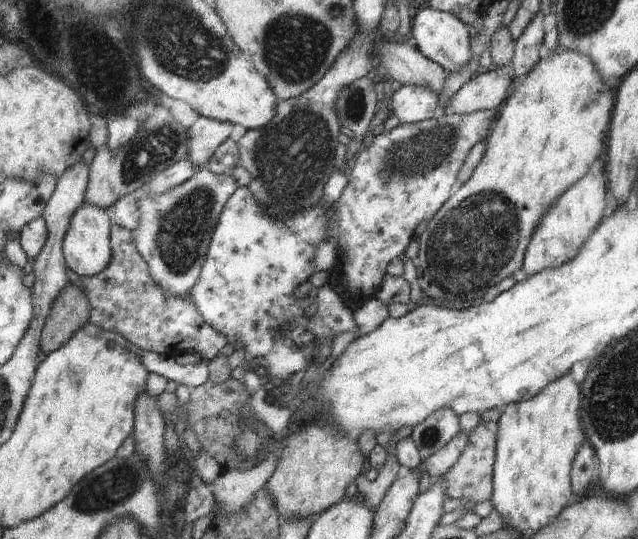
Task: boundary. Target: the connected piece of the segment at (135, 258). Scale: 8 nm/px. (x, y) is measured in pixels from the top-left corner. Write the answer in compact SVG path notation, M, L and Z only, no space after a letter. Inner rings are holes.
M113 225L111 251L111 261L96 276L78 278L74 271L68 272L70 284L79 287L88 299L90 323L104 331L121 334L126 341L152 353L170 357L188 350L210 361L219 356L220 350L228 343L226 337L206 324L190 297L166 295L154 282L146 261L137 251L132 231Z

